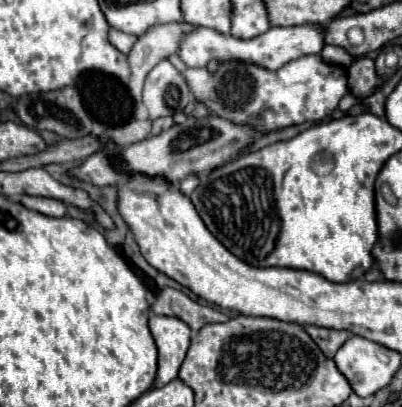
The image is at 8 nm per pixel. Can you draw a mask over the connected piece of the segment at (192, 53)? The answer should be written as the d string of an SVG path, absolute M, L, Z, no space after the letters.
M300 25L300 27L270 27L266 33L252 39L236 39L232 35L222 35L214 29L198 27L188 39L184 39L178 55L188 67L206 67L210 61L226 63L226 61L242 61L260 65L264 69L280 69L282 65L300 59L304 55L320 53L324 47L324 27L320 25Z

